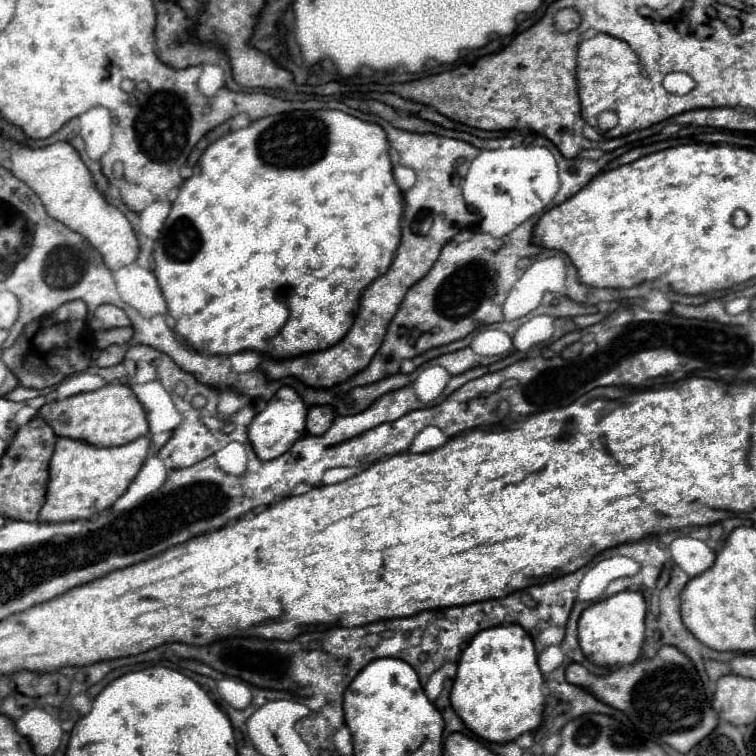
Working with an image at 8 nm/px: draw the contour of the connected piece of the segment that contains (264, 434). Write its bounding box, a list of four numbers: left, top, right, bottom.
[249,387,307,461]

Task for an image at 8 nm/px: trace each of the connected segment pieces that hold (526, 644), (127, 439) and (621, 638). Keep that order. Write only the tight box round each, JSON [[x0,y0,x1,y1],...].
[[451,625,543,743],[39,383,149,447],[579,591,645,667]]

